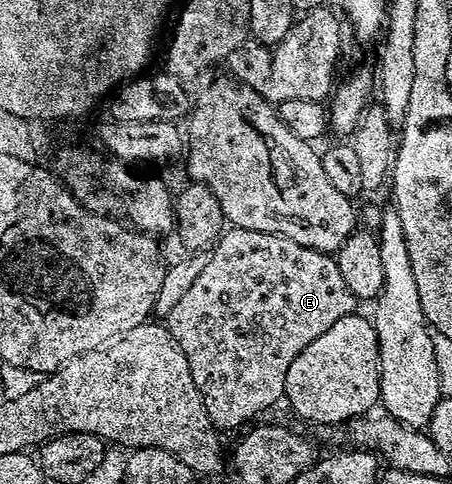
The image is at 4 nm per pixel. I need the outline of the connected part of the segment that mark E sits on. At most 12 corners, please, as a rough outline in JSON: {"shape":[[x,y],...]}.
{"shape":[[226,229],[167,329],[218,431],[285,398],[355,299],[334,255]]}

